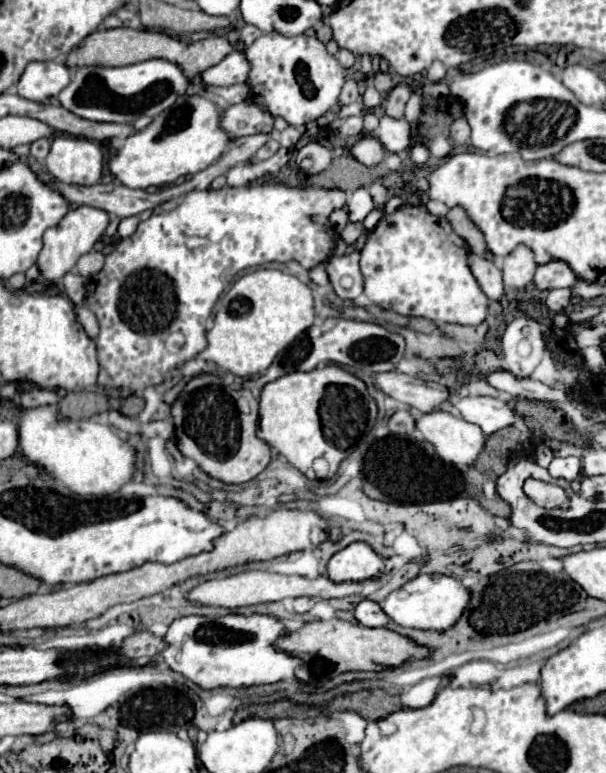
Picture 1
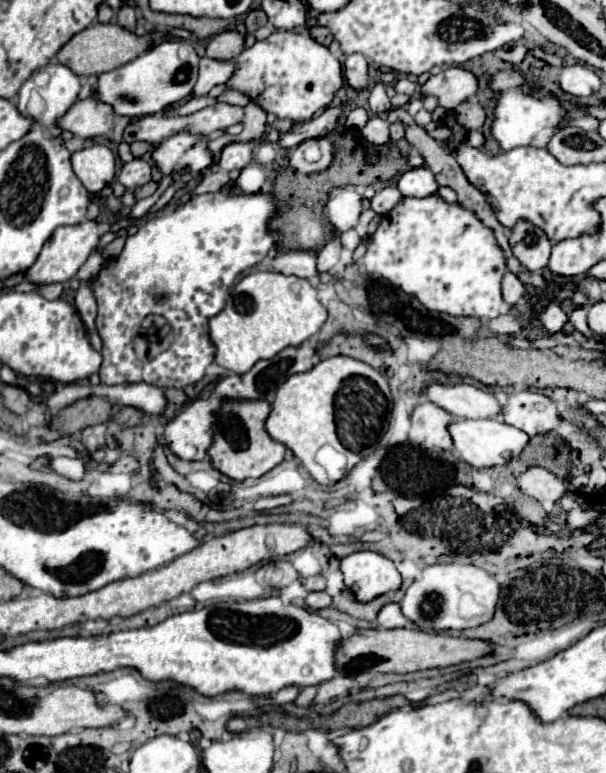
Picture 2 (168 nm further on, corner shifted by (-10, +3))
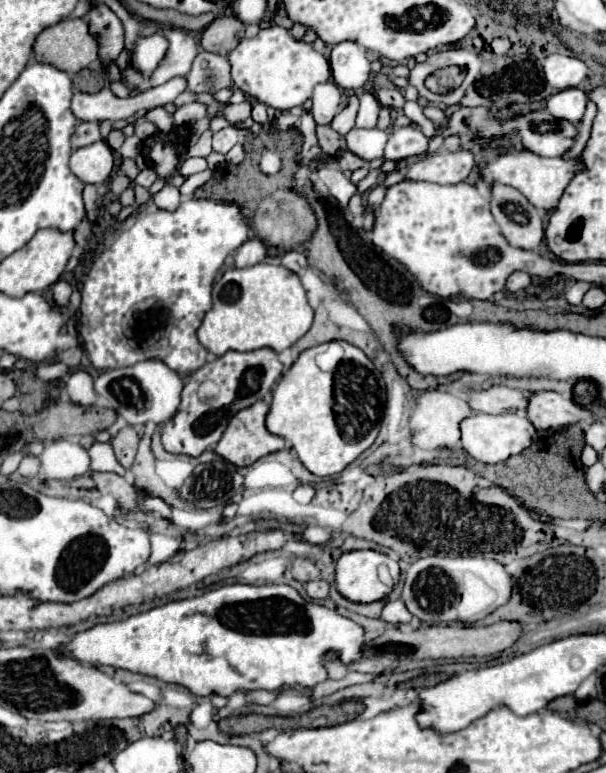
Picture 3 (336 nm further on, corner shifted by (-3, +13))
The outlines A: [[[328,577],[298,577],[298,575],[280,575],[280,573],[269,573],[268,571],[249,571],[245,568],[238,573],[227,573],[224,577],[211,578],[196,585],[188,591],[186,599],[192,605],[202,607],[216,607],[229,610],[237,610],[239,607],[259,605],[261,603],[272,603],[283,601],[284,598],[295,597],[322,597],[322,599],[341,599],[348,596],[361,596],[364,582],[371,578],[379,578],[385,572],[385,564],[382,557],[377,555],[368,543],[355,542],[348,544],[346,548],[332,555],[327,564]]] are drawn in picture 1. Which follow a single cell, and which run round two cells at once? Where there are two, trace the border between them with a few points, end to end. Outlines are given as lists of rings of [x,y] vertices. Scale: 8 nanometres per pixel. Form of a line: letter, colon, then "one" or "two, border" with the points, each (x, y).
A: two, border (328, 577), (333, 581), (364, 581)

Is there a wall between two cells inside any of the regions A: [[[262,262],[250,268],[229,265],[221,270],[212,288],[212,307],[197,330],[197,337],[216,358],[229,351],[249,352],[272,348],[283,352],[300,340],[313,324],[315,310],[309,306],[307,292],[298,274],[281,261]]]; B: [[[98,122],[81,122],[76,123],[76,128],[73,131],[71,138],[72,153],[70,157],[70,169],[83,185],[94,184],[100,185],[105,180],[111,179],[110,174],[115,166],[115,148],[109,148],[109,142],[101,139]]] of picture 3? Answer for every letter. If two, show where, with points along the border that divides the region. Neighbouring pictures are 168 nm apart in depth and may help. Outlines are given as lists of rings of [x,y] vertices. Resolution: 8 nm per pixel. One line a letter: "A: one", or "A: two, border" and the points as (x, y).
A: one
B: two, border (100, 139), (86, 145), (72, 149)

